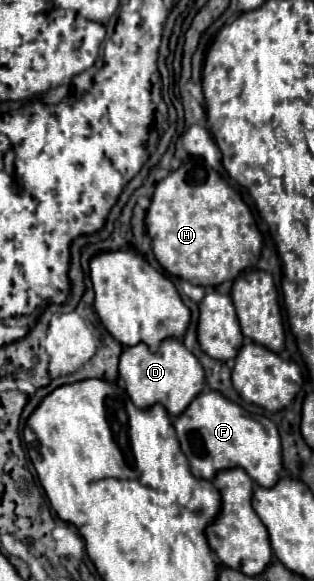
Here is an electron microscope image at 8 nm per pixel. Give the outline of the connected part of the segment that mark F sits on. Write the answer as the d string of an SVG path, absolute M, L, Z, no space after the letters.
M207 390L201 392L179 416L173 418L173 428L177 430L177 438L183 454L189 460L191 472L195 476L203 476L211 480L215 472L225 468L243 468L257 484L269 488L279 480L281 472L281 442L279 432L273 422L265 426L265 422L255 420L245 414L243 408L231 400L227 400L221 392Z

